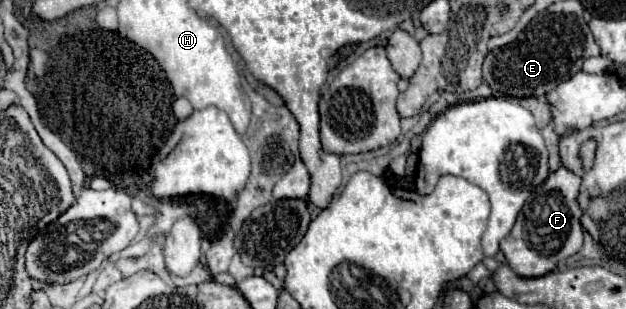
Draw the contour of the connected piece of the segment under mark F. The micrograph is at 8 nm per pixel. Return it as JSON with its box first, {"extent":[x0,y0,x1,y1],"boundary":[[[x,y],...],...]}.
{"extent":[501,167,583,277],"boundary":[[[561,167],[551,173],[549,179],[537,187],[531,197],[525,201],[521,215],[517,217],[511,233],[501,241],[501,251],[505,253],[507,265],[521,277],[543,277],[551,273],[559,261],[575,255],[583,245],[583,229],[581,229],[581,209],[577,203],[581,179]]]}

